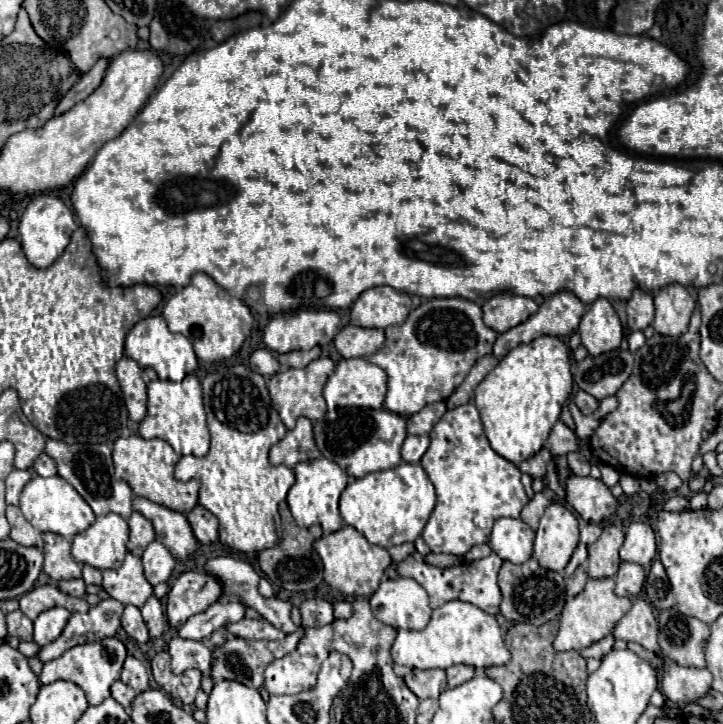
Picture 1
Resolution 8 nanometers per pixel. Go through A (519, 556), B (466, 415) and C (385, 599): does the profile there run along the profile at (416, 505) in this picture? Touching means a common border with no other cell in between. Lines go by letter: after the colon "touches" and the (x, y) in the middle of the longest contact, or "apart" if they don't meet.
A: apart
B: touches (435, 495)
C: apart

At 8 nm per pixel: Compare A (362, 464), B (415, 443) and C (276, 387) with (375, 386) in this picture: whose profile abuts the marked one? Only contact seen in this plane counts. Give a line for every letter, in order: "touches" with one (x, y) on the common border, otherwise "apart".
A: touches (369, 407)
B: apart
C: touches (325, 384)

